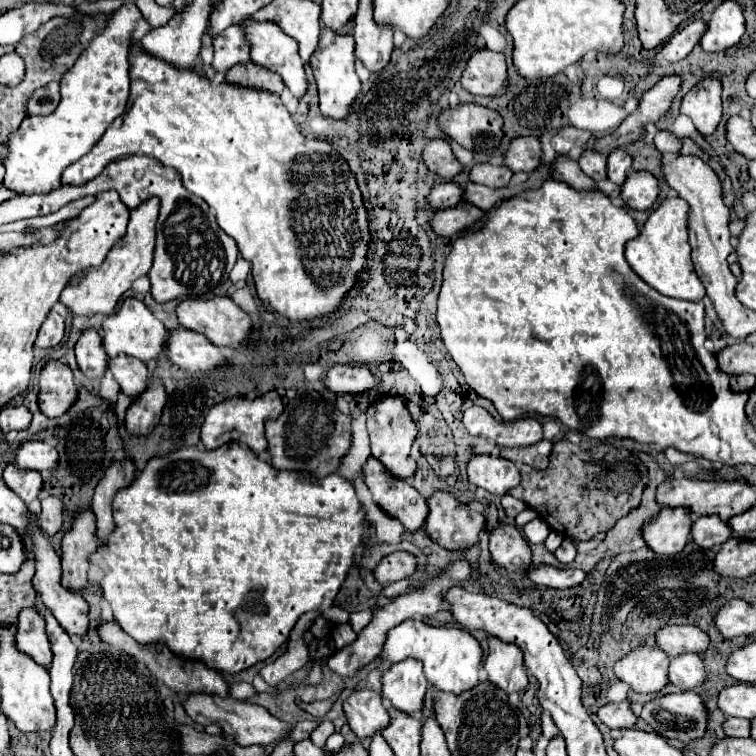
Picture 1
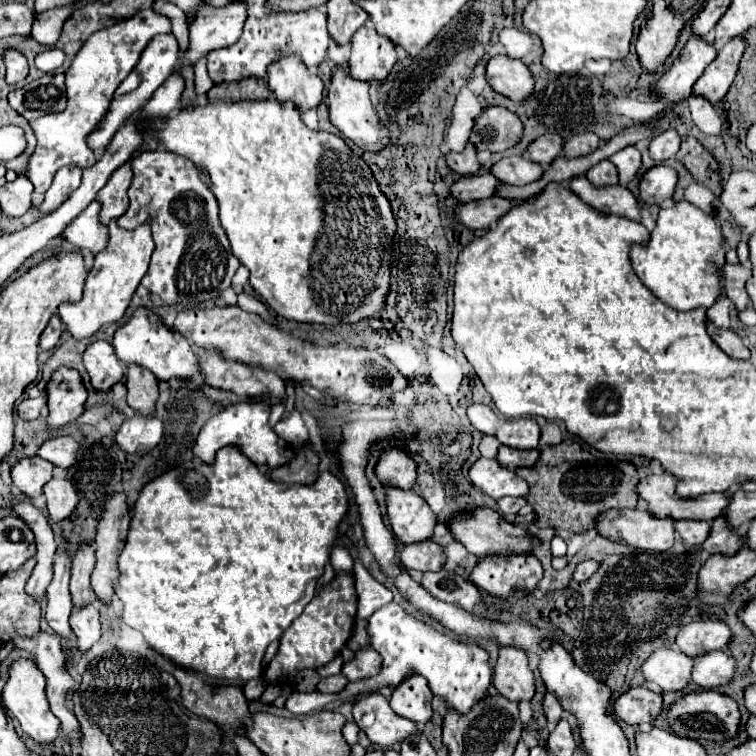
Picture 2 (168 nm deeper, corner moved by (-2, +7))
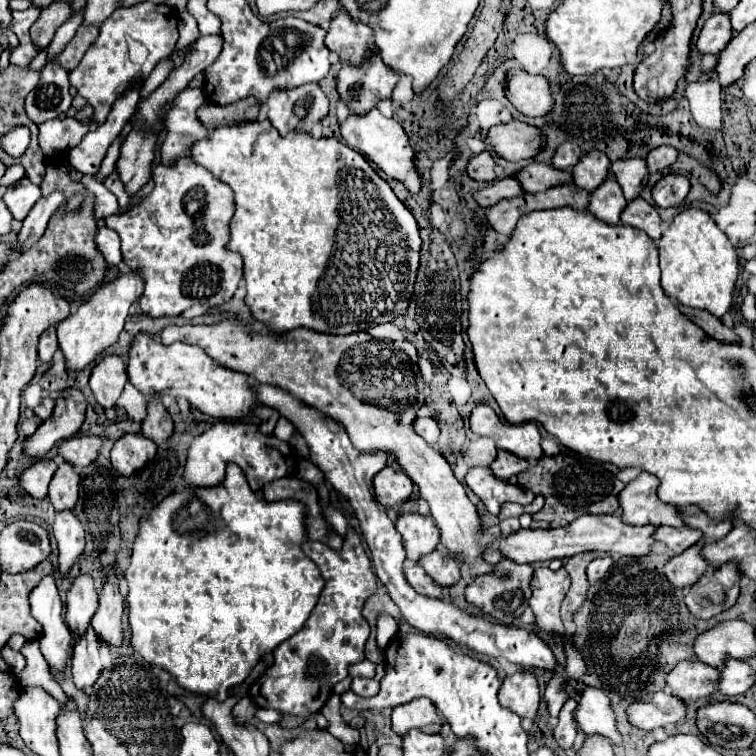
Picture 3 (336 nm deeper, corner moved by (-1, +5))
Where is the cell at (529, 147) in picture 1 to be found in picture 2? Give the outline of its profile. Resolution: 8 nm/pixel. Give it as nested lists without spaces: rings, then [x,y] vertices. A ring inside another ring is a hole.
[[[542,136],[542,140],[534,140],[528,152],[530,158],[542,166],[550,166],[562,154],[564,140],[560,136]]]

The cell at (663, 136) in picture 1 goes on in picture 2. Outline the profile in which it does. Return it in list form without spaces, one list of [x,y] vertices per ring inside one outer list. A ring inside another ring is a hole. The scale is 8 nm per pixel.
[[[666,130],[650,140],[650,158],[654,162],[664,162],[676,156],[678,148],[680,148],[680,136],[676,134],[676,130]]]

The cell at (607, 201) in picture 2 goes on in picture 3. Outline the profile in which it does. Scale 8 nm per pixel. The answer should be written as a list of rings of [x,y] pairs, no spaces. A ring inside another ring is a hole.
[[[635,198],[633,202],[627,202],[627,206],[621,212],[621,222],[643,230],[653,240],[661,238],[661,228],[659,228],[661,218],[659,218],[657,210],[651,204],[647,204],[643,198]]]

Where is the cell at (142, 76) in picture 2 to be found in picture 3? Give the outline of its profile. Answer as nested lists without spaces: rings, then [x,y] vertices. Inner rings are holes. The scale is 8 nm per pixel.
[[[141,82],[141,86],[133,86],[133,90],[129,90],[129,94],[125,94],[125,98],[121,98],[121,102],[117,102],[117,106],[113,106],[105,124],[91,130],[81,140],[79,146],[69,150],[69,166],[71,168],[75,168],[83,174],[95,174],[99,170],[99,164],[105,158],[107,148],[121,134],[123,126],[133,116],[135,108],[141,100],[141,88],[143,88],[143,82]]]

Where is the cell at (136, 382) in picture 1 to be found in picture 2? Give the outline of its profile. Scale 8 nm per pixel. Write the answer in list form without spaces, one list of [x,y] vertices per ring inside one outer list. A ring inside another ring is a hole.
[[[128,368],[128,406],[140,416],[154,416],[158,402],[158,380],[146,368]]]

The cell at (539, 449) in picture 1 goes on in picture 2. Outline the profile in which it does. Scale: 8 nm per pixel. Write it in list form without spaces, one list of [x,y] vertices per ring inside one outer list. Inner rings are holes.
[[[500,446],[496,460],[498,460],[502,466],[512,468],[512,470],[514,470],[514,468],[520,468],[520,466],[530,468],[530,466],[534,466],[536,460],[538,460],[538,450],[534,450],[534,452],[522,452],[522,450],[514,450],[514,448],[510,448],[510,446]]]

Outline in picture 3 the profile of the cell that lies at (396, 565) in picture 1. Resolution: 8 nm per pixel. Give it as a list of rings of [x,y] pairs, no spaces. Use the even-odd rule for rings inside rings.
[[[433,550],[429,554],[425,554],[423,558],[419,558],[417,562],[419,566],[423,566],[423,570],[441,586],[453,586],[461,574],[459,568],[455,564],[453,558],[449,558],[449,554],[445,554],[443,550]]]

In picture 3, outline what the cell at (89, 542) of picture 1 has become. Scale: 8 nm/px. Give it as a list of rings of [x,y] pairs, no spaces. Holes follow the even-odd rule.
[[[81,574],[73,580],[67,592],[67,610],[65,610],[67,626],[77,636],[81,636],[89,628],[95,610],[97,610],[97,592],[95,592],[93,578]]]

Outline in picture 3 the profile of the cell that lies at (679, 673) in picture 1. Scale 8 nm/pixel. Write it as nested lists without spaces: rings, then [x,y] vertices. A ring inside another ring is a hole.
[[[727,658],[725,666],[719,670],[721,678],[717,680],[717,690],[727,696],[747,692],[755,682],[755,668],[747,660]]]

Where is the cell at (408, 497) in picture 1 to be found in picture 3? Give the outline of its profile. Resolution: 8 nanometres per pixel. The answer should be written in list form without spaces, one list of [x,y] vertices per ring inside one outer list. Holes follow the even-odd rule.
[[[403,512],[395,522],[397,532],[403,538],[403,548],[407,558],[417,562],[423,554],[429,554],[439,544],[439,530],[437,526],[419,512]]]

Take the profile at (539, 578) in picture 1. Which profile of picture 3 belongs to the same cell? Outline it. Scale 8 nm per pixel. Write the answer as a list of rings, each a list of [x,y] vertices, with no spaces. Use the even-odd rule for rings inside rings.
[[[611,556],[593,560],[593,562],[587,566],[587,578],[589,578],[589,582],[593,584],[593,582],[601,580],[601,578],[605,576],[605,572],[611,568],[611,564],[613,564],[613,558],[611,558]]]

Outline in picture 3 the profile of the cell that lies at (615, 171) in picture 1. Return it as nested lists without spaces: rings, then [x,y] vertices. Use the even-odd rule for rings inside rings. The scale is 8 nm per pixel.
[[[623,158],[623,160],[617,160],[617,162],[613,162],[611,172],[617,178],[619,186],[623,188],[623,194],[625,194],[627,200],[633,200],[633,198],[639,196],[641,188],[647,182],[647,176],[649,176],[643,158]]]

